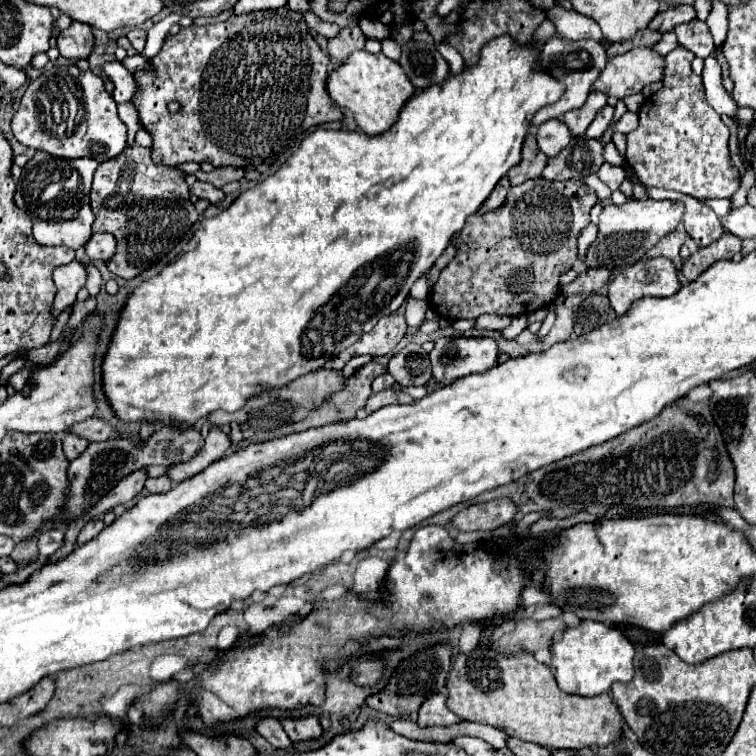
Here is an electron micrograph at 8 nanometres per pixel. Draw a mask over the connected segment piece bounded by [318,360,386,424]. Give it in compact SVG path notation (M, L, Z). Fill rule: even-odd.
M372 360L366 366L358 368L344 384L336 396L328 396L328 400L318 408L322 412L320 424L328 422L342 422L352 420L360 408L364 408L364 402L372 396L372 380L380 374L384 374L386 368Z

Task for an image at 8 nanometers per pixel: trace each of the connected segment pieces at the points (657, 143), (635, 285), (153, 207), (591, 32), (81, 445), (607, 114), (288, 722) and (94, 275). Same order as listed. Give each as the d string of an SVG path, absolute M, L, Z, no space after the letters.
M684 46L666 58L662 88L640 108L640 126L626 136L626 162L646 186L676 190L694 198L730 198L740 176L728 154L730 130L708 106L700 76L690 68L694 54Z
M648 258L616 274L608 286L608 298L620 316L644 296L672 296L680 288L678 272L668 258Z
M136 142L126 146L116 160L102 162L94 174L90 204L96 214L94 232L110 232L118 240L116 256L106 264L112 274L132 280L158 264L196 226L200 214L190 202L186 174L178 168L154 164L150 150Z
M560 6L548 10L548 16L554 20L558 34L564 38L570 38L570 40L584 40L584 38L602 40L600 26L592 18L586 18L574 10L568 12Z
M66 434L64 436L64 452L66 452L68 460L74 460L78 454L82 454L88 444L90 442L84 440L82 436L70 436L70 434Z
M604 106L604 108L596 114L596 118L592 120L592 124L588 126L586 136L588 136L588 138L598 138L598 140L602 140L606 128L610 126L612 114L614 114L614 108L612 108L612 106Z
M314 714L302 716L302 718L282 718L280 722L282 722L282 728L286 730L286 734L290 736L292 742L318 738L322 734L322 728L320 728L318 718Z
M86 266L88 270L88 280L86 280L86 288L90 292L90 296L96 296L100 292L100 286L102 286L102 278L100 278L100 272L94 268L94 266Z

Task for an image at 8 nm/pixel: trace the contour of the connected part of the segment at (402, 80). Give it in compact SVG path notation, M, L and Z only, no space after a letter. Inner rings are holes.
M366 50L352 52L338 70L332 70L326 80L326 90L340 108L352 112L358 128L366 134L382 134L388 130L398 118L404 102L414 94L412 82L398 62L386 58L384 54L370 54Z

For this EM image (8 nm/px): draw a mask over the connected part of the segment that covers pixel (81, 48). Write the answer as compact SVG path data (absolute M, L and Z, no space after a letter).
M74 22L70 28L62 30L58 36L58 50L64 58L88 58L92 52L94 36L92 28L82 22Z

